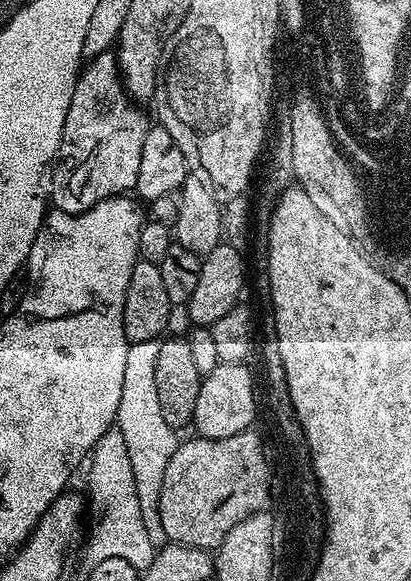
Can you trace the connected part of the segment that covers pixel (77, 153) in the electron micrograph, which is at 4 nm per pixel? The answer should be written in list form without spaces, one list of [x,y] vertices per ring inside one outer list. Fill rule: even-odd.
[[[113,54],[97,55],[81,68],[68,105],[58,158],[50,173],[49,198],[57,210],[69,215],[78,215],[82,211],[92,209],[100,201],[125,196],[137,188],[140,153],[144,150],[148,120],[145,113],[133,105],[138,106],[132,102],[124,86],[124,80],[118,70],[118,60]]]

